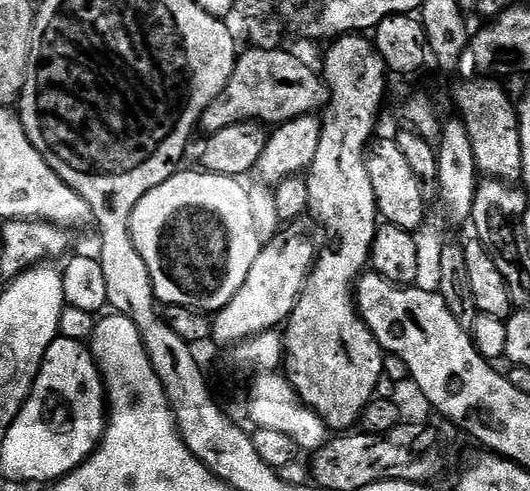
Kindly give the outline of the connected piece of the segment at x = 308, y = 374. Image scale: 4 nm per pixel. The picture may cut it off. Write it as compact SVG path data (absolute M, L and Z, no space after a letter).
M342 35L331 45L334 46L326 53L326 73L324 72L330 110L322 121L320 147L308 170L308 213L319 226L324 227L328 244L319 252L296 307L290 313L290 320L285 322L284 369L302 402L313 409L331 430L350 431L363 420L367 406L375 400L378 382L384 377L384 350L358 313L355 286L371 264L374 236L380 228L378 193L370 177L368 146L375 136L374 124L378 121L378 112L381 111L382 100L386 97L388 70L369 36Z

